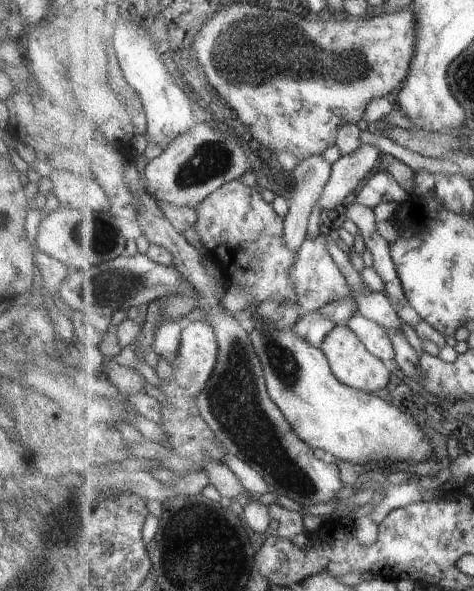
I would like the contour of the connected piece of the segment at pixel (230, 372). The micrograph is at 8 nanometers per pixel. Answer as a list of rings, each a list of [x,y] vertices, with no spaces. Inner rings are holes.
[[[152,196],[148,197],[148,203],[144,203],[144,207],[138,209],[136,221],[141,234],[148,239],[150,244],[162,245],[162,247],[166,247],[168,251],[171,251],[174,255],[175,265],[178,265],[178,269],[182,273],[186,273],[186,279],[190,279],[194,287],[198,287],[198,295],[200,295],[198,307],[202,312],[206,313],[208,323],[214,327],[216,332],[218,343],[220,344],[218,363],[216,363],[216,369],[214,369],[212,377],[208,379],[204,391],[196,397],[196,403],[200,407],[202,419],[212,427],[212,431],[216,433],[218,439],[229,452],[254,469],[265,480],[272,493],[284,495],[284,497],[288,497],[302,506],[318,505],[332,501],[338,502],[340,498],[336,497],[336,493],[346,486],[340,481],[338,467],[318,459],[314,455],[314,449],[308,443],[304,443],[300,437],[296,437],[296,433],[291,429],[290,422],[286,419],[278,404],[274,403],[274,400],[270,397],[264,367],[262,361],[260,361],[260,355],[256,353],[256,349],[252,345],[247,325],[236,321],[235,315],[230,317],[226,315],[222,297],[216,293],[216,289],[220,287],[220,281],[218,281],[220,277],[212,275],[212,271],[202,263],[204,257],[202,257],[200,251],[194,245],[190,245],[172,227],[172,223],[164,217],[162,209],[160,209],[158,202]]]

